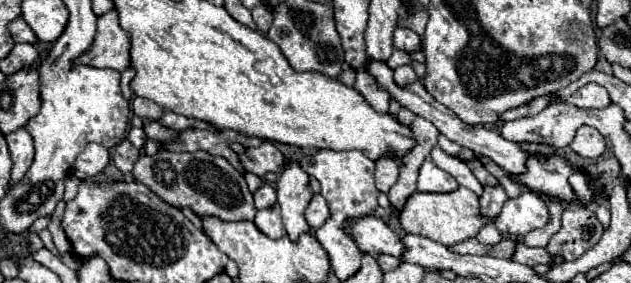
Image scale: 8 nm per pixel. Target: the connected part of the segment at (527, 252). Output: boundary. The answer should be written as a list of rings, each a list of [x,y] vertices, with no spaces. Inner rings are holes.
[[[518,243],[516,245],[516,251],[514,251],[514,261],[518,263],[524,263],[528,267],[534,267],[538,263],[544,263],[544,265],[552,265],[552,263],[562,263],[564,259],[560,255],[552,257],[548,253],[548,249],[532,249],[532,247],[526,247],[524,243]]]

